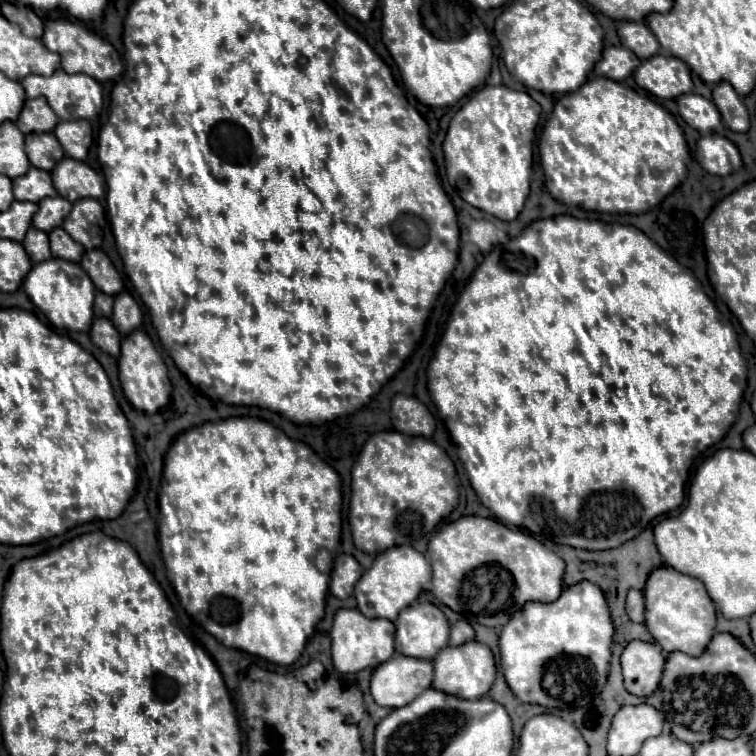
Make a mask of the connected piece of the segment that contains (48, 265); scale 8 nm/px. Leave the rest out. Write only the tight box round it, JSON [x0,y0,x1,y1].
[23,259,95,333]

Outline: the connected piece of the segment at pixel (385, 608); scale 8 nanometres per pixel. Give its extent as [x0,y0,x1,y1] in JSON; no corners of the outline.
[355,545,431,621]

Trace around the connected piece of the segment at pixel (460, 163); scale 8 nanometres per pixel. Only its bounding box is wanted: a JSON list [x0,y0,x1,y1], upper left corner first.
[443,85,541,221]

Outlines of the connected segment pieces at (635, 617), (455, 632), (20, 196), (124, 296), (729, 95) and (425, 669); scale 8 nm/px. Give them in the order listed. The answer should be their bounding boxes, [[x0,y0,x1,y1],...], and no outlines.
[[627,589,643,623],[449,619,475,645],[13,167,57,203],[113,293,143,335],[713,83,749,133],[371,655,433,709]]

